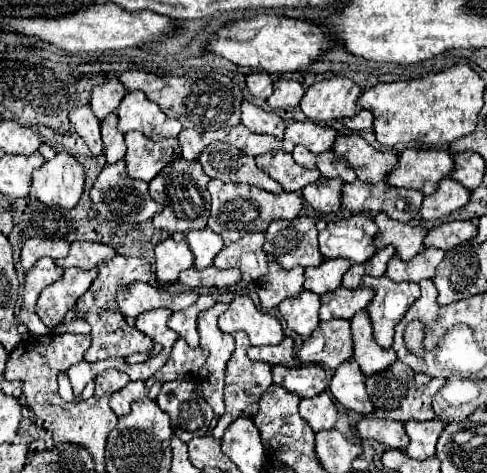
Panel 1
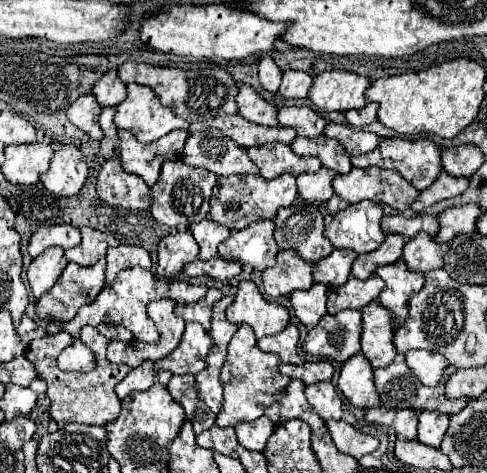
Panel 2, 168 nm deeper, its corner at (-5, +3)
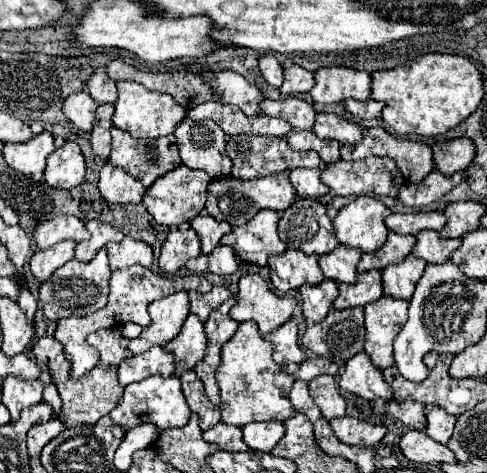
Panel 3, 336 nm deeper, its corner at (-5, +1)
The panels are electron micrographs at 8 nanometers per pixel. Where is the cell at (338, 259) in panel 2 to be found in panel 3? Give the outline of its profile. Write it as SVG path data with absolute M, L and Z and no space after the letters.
M338 246L332 252L320 256L318 264L322 268L324 278L334 280L338 284L354 284L356 282L356 266L360 262L362 252L358 248L346 248Z

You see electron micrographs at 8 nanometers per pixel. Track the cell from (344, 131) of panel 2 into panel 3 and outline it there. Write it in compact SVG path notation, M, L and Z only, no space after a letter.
M318 114L314 132L318 138L338 140L340 144L356 144L362 138L362 128L354 122L348 122L336 114Z

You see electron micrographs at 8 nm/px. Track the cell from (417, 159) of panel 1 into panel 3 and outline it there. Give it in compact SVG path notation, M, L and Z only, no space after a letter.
M382 128L366 130L360 144L356 146L344 144L340 148L340 154L344 160L360 160L366 156L388 156L396 162L402 176L412 184L422 182L422 178L426 178L426 174L434 170L432 148L428 144L394 138Z

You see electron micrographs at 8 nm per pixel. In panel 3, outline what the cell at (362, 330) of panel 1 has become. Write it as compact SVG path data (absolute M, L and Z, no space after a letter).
M388 296L378 298L364 306L366 314L366 344L364 350L372 364L380 370L394 364L392 342L406 324L408 300L394 300Z

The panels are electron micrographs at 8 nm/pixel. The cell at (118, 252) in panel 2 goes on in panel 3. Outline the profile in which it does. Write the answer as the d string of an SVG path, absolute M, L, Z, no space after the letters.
M124 238L122 242L110 242L106 244L108 258L110 258L110 270L128 268L134 264L142 264L146 268L152 266L152 248L146 242L138 242L132 238Z

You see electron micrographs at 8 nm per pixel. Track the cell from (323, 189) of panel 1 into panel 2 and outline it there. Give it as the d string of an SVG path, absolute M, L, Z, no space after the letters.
M320 168L318 172L304 172L296 176L298 194L308 202L326 202L334 196L332 180L336 172L330 168Z

